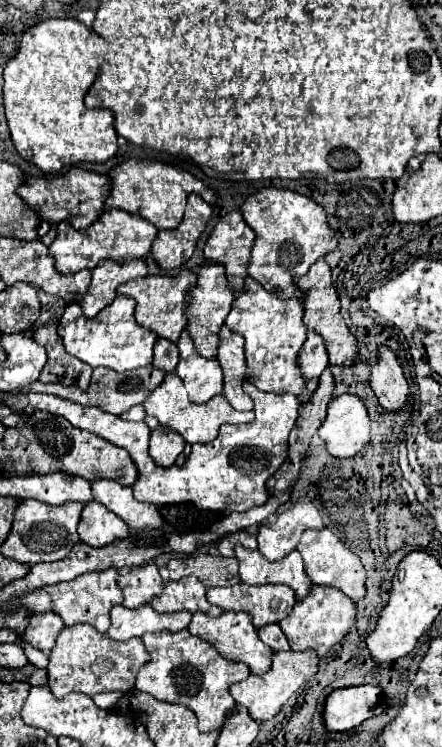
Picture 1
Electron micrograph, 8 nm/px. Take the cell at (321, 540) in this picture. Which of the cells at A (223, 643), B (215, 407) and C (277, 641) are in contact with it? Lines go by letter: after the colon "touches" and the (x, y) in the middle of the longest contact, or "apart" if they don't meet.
A: apart
B: apart
C: apart

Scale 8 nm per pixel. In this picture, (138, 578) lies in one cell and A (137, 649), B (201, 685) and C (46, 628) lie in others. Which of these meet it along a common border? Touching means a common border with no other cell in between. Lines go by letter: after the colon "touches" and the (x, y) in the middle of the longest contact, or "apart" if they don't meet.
A: apart
B: apart
C: apart

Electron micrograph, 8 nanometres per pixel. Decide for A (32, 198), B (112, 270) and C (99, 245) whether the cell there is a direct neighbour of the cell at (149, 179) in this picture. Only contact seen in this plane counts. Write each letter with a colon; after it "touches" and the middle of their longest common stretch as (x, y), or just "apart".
A: touches (109, 190)
B: apart
C: touches (135, 213)

